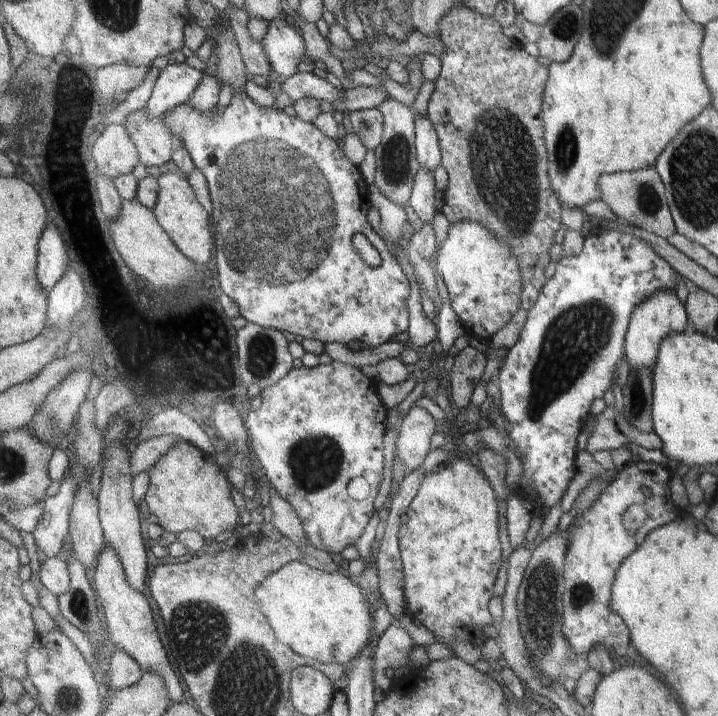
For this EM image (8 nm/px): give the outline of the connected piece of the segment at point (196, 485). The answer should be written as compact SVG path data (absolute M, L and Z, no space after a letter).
M189 441L177 442L169 454L161 456L149 470L151 486L144 499L149 512L158 518L163 528L174 534L185 530L195 530L203 538L220 540L223 535L233 534L238 540L247 536L238 534L239 512L231 498L231 484L227 480L227 471L209 455Z

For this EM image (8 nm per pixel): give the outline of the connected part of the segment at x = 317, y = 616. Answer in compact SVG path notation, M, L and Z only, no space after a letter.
M290 562L262 580L255 600L277 628L277 636L301 656L347 667L370 642L373 616L369 600L355 579L342 570L331 574L307 563Z

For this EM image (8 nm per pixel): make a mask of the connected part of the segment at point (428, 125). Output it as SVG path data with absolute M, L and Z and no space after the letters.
M418 116L416 120L416 148L419 162L427 170L435 170L442 164L440 140L429 116Z

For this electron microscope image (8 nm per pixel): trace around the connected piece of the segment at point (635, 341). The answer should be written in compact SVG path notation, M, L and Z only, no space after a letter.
M659 290L653 296L645 298L639 306L633 308L629 324L625 331L623 343L623 354L627 358L627 363L631 368L647 368L653 370L659 342L665 340L671 334L681 334L689 329L688 318L684 309L676 296L673 296L669 290Z

